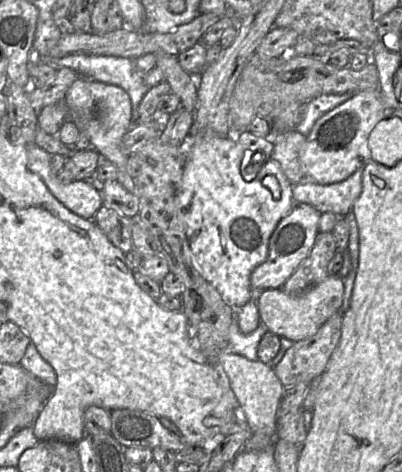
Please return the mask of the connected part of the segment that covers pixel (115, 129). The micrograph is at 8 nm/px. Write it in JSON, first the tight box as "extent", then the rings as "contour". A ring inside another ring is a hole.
{"extent":[64,77,137,197],"contour":[[[80,77],[67,91],[64,102],[68,119],[88,134],[91,147],[116,166],[117,181],[137,197],[135,180],[127,172],[128,156],[122,152],[122,139],[132,126],[132,105],[127,92],[115,85]]]}

